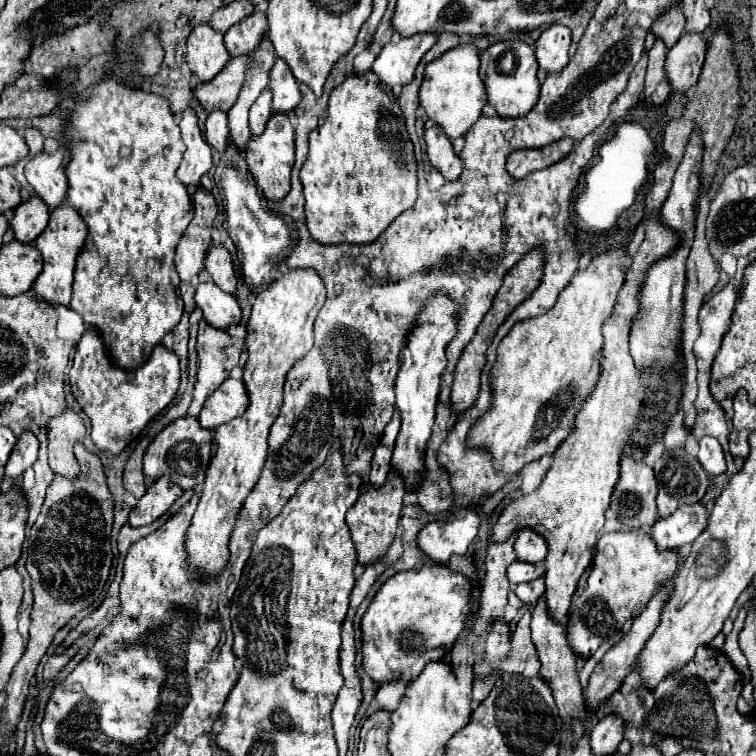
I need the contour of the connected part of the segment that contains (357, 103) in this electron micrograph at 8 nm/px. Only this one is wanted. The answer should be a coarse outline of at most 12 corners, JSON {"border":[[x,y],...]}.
{"border":[[348,75],[310,133],[306,221],[368,245],[416,203],[392,91]]}

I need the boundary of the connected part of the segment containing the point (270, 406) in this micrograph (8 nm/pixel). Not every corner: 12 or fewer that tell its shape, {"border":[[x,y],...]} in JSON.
{"border":[[314,269],[260,291],[246,325],[244,415],[216,453],[186,533],[214,579],[268,459],[286,375],[326,301]]}

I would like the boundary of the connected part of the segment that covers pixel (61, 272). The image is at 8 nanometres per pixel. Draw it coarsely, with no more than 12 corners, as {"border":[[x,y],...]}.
{"border":[[70,205],[50,213],[36,247],[44,269],[32,291],[70,307],[86,225]]}

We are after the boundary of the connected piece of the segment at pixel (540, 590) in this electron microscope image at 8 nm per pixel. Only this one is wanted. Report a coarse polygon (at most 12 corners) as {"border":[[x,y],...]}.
{"border":[[544,577],[520,583],[518,599],[534,605],[544,595]]}

